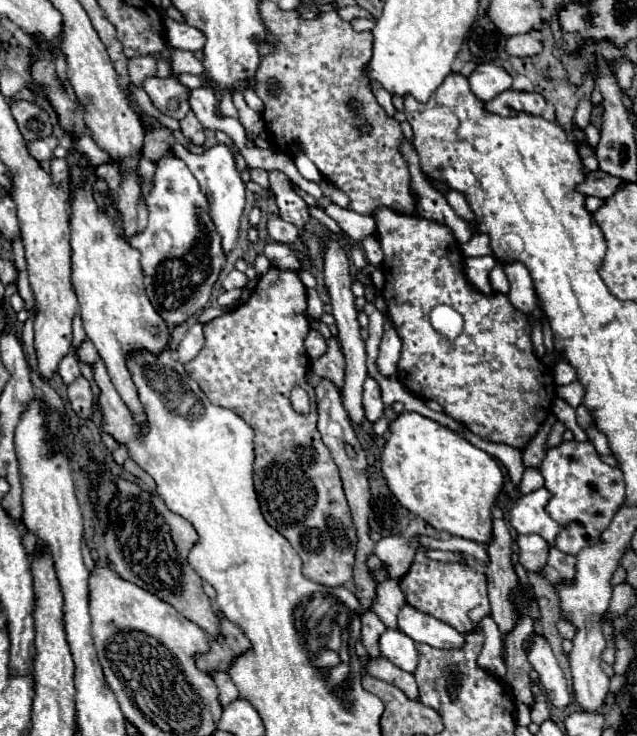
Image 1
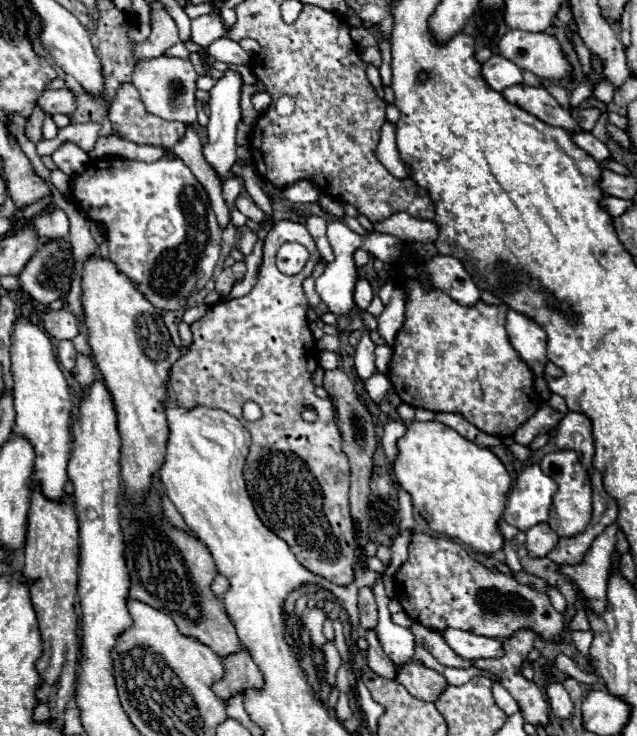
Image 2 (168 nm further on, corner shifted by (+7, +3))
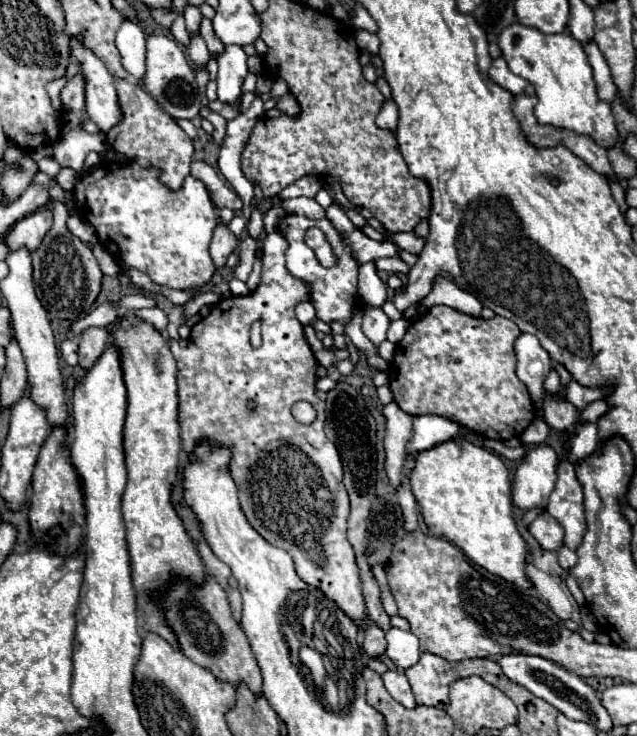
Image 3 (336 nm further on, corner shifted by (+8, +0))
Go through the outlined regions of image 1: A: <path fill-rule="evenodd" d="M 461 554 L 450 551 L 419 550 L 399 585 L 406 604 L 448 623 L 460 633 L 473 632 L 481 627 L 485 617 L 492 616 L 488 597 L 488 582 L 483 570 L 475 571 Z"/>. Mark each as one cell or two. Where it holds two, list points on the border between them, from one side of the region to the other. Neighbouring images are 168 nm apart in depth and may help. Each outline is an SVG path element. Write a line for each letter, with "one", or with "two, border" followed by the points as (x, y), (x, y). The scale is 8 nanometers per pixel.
A: two, border (426, 550), (425, 553), (436, 560), (457, 561), (463, 557)

